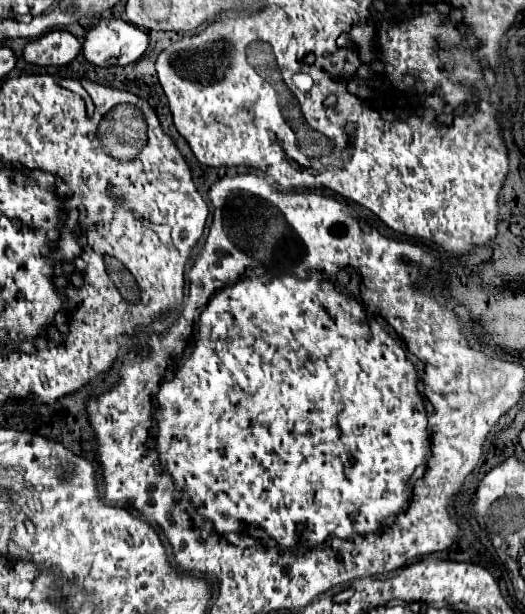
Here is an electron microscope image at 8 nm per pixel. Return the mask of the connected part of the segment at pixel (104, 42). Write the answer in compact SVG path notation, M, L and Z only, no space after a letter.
M101 18L97 24L87 28L81 52L85 60L95 66L127 66L135 62L147 46L149 38L145 30L121 18Z

